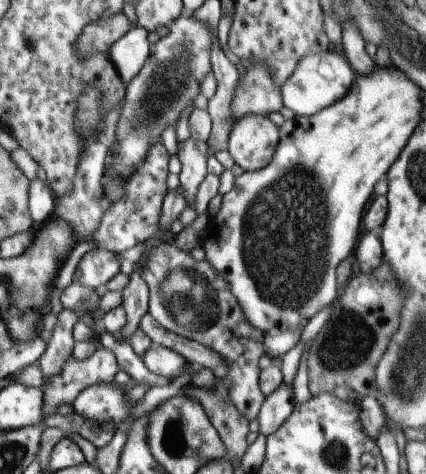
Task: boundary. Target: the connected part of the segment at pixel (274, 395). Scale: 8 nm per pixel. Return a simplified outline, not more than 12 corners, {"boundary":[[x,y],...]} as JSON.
{"boundary":[[280,382],[257,413],[258,434],[271,434],[290,415],[293,392]]}

